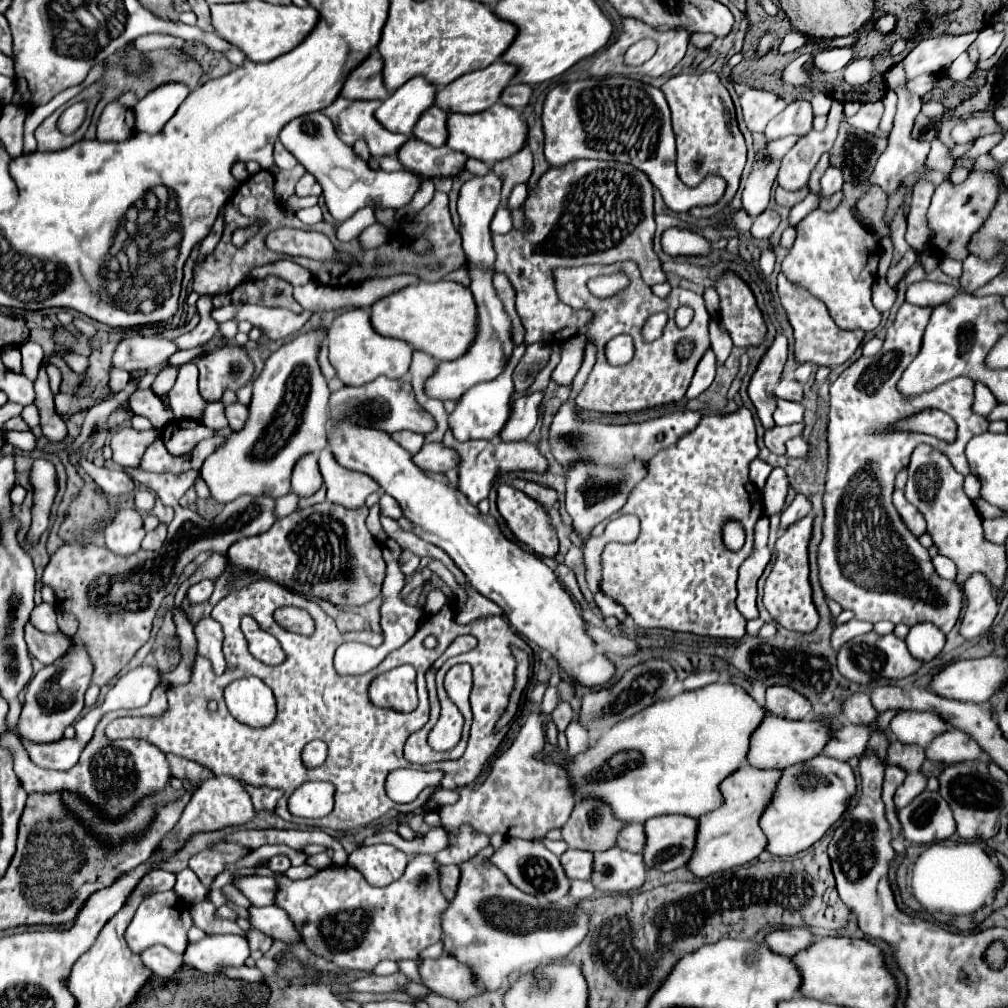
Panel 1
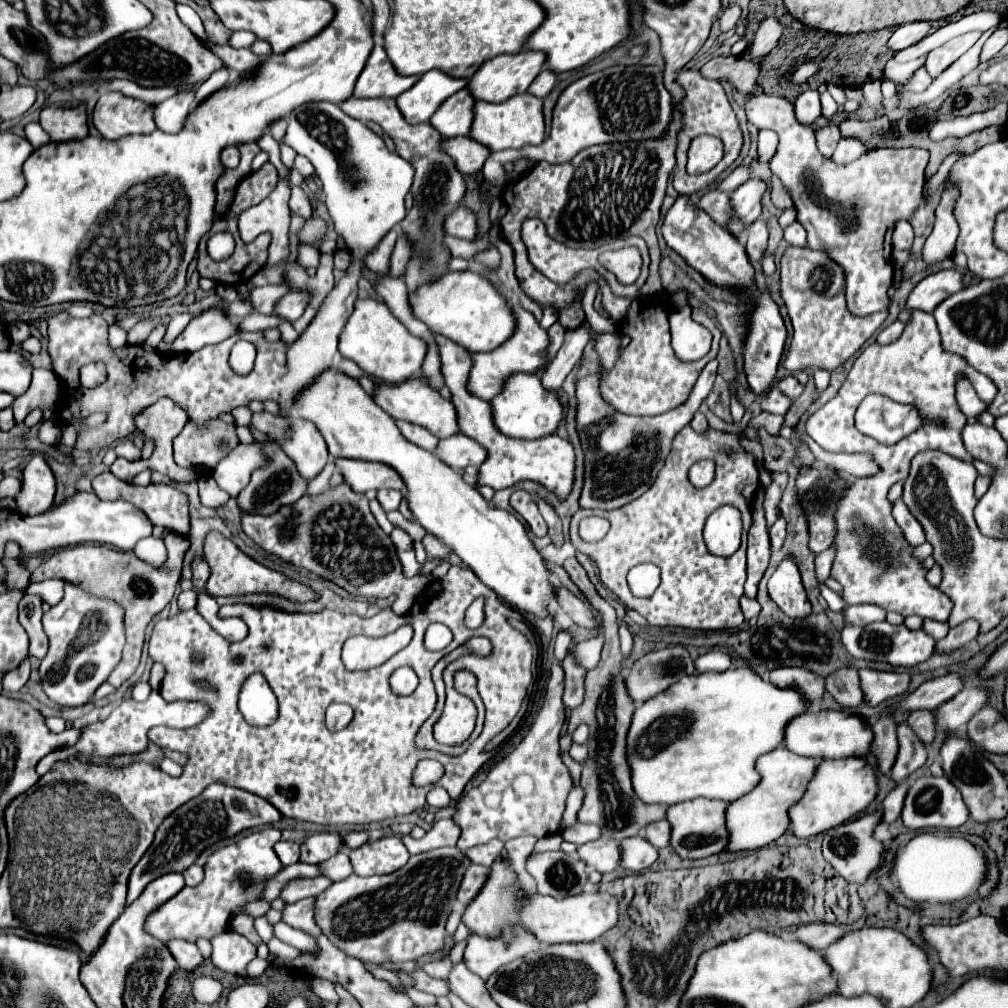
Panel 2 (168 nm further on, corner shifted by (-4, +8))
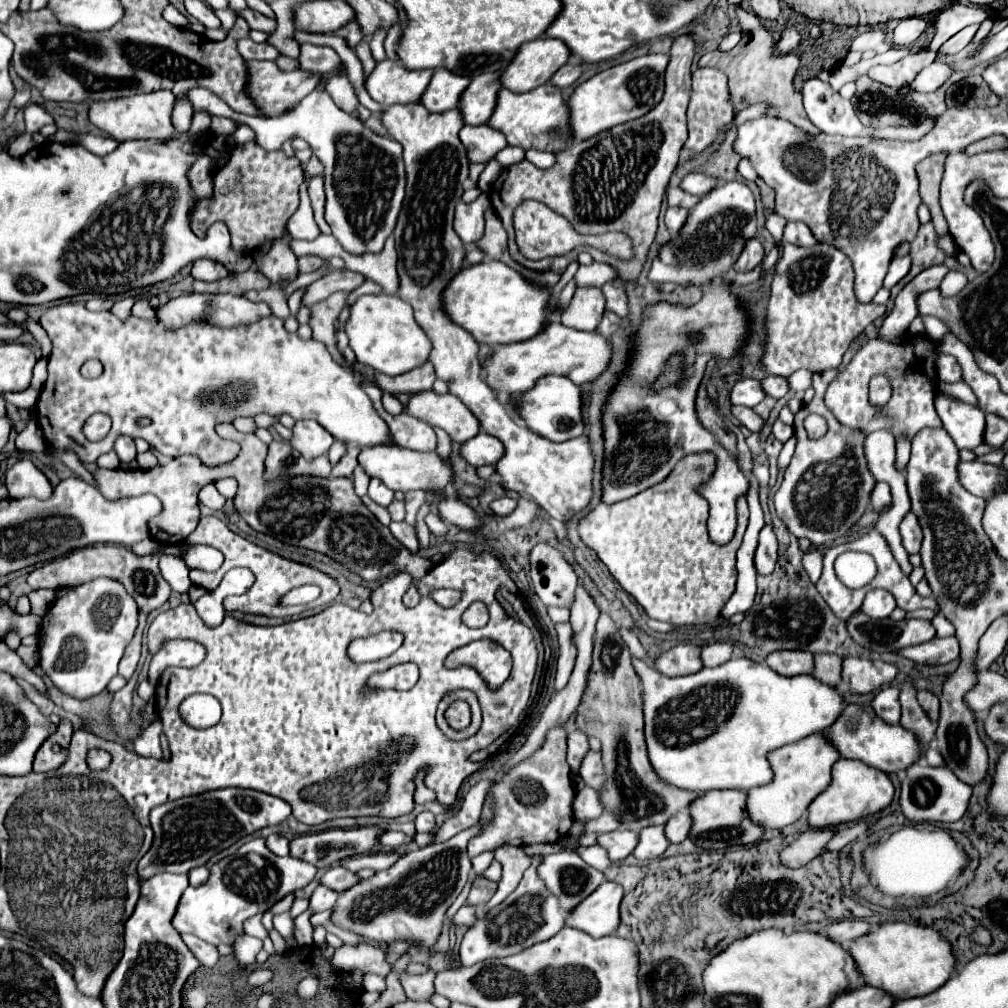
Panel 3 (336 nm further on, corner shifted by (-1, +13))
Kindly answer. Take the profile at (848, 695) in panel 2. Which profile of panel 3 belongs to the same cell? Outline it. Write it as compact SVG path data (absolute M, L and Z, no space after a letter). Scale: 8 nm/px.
M815 654L813 676L829 686L839 686L841 684L841 662L843 658L837 654Z

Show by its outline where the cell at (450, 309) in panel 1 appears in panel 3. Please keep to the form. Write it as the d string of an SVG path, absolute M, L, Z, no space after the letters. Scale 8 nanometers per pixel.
M497 260L465 266L445 288L443 302L449 318L463 326L479 344L487 346L529 340L557 314L557 308L551 306L551 290L547 286L525 280L519 272Z

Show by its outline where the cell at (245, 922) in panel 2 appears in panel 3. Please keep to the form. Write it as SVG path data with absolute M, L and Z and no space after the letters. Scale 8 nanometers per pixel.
M259 914L253 916L249 922L245 922L245 934L249 934L249 936L257 936L257 938L261 938L261 940L265 940L265 938L269 936L269 932L265 930L265 926L263 926Z

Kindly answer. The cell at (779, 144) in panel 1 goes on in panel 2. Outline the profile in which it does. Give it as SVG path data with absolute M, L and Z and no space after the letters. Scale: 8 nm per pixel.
M742 165L742 167L736 167L726 179L722 179L722 181L718 181L718 189L720 191L736 191L742 183L746 183L748 179L750 179L750 173L752 173L752 169L748 169L748 165Z

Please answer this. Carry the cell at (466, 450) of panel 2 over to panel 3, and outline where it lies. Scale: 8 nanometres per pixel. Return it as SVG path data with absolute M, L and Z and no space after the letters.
M485 432L477 434L467 444L461 444L461 458L467 460L475 468L485 466L485 464L495 464L497 460L501 460L501 454L505 454L501 440Z

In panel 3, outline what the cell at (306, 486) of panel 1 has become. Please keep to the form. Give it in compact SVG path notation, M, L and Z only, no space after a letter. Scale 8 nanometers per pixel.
M299 420L293 428L291 446L299 450L307 460L323 456L331 444L333 436L329 436L329 432L325 432L325 428L317 424L317 420Z

